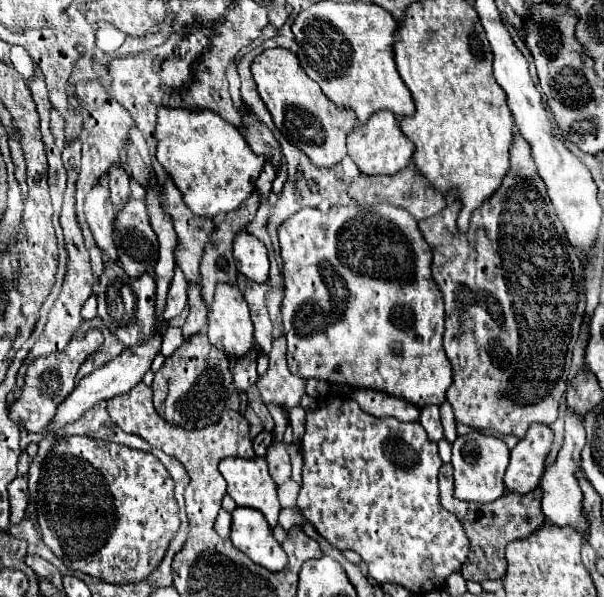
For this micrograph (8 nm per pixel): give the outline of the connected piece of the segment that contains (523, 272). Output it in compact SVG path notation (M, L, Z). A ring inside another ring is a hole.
M518 134L510 154L510 172L500 190L474 210L466 234L458 232L456 214L458 202L418 222L424 240L432 248L432 276L444 294L446 306L444 350L454 370L454 382L446 392L446 400L460 424L524 438L530 424L552 424L556 420L560 398L566 392L572 352L586 306L582 260L568 246L564 230L556 222L548 198L544 198L544 182L540 182L536 166L528 156L528 144Z

